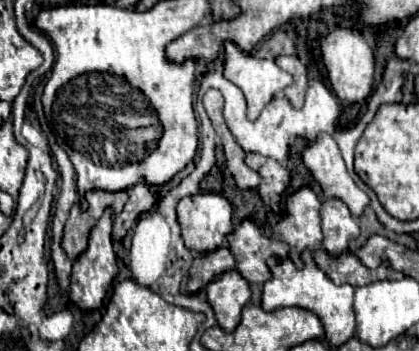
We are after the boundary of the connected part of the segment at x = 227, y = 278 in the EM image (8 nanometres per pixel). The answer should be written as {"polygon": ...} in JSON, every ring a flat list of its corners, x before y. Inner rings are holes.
{"polygon":[[227,271,207,285,207,301,215,311,217,323,225,331,233,331,241,319,241,309,251,297,249,283,237,273]]}

